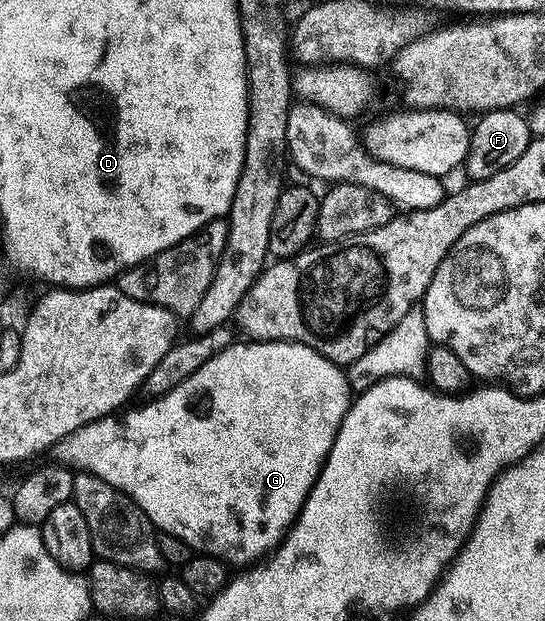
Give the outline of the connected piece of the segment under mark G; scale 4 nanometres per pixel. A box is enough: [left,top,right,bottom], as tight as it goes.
[56,341,352,565]

